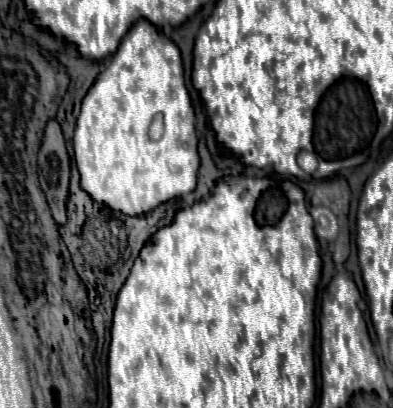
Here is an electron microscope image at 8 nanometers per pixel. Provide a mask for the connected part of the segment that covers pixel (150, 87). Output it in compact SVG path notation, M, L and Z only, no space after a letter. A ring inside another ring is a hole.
M140 19L132 25L106 69L98 75L86 93L72 141L82 189L94 201L110 205L114 211L132 217L144 217L158 205L194 191L200 157L196 149L198 141L194 129L194 109L184 85L180 51L146 19ZM158 113L164 117L164 133L160 141L152 141L148 137L148 127Z

